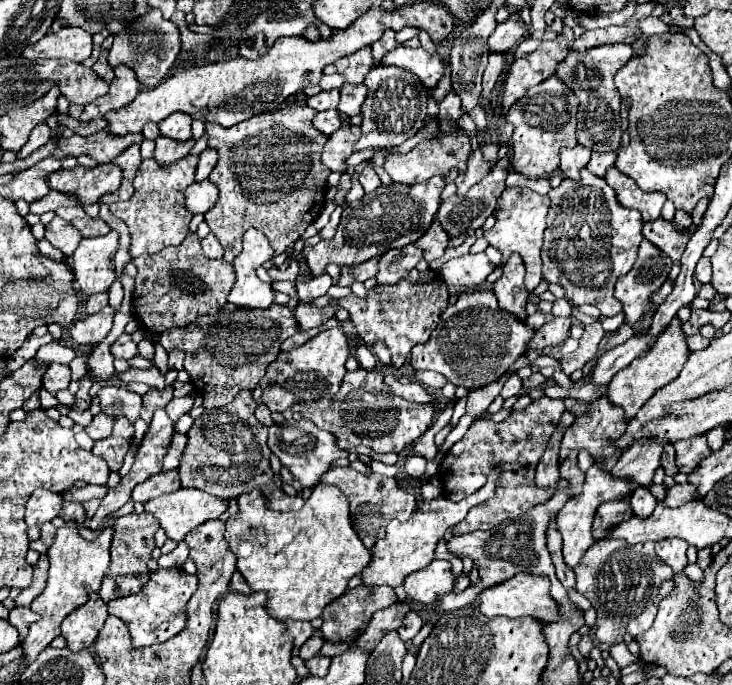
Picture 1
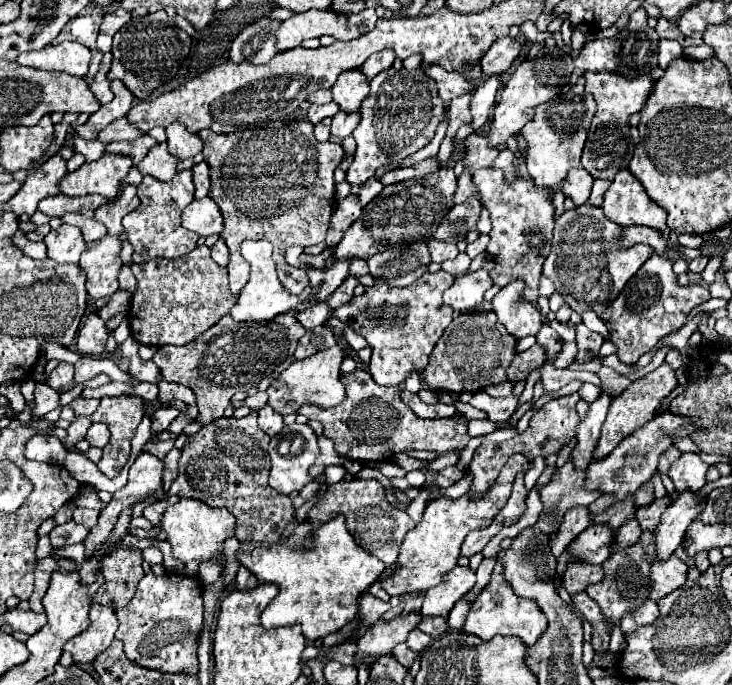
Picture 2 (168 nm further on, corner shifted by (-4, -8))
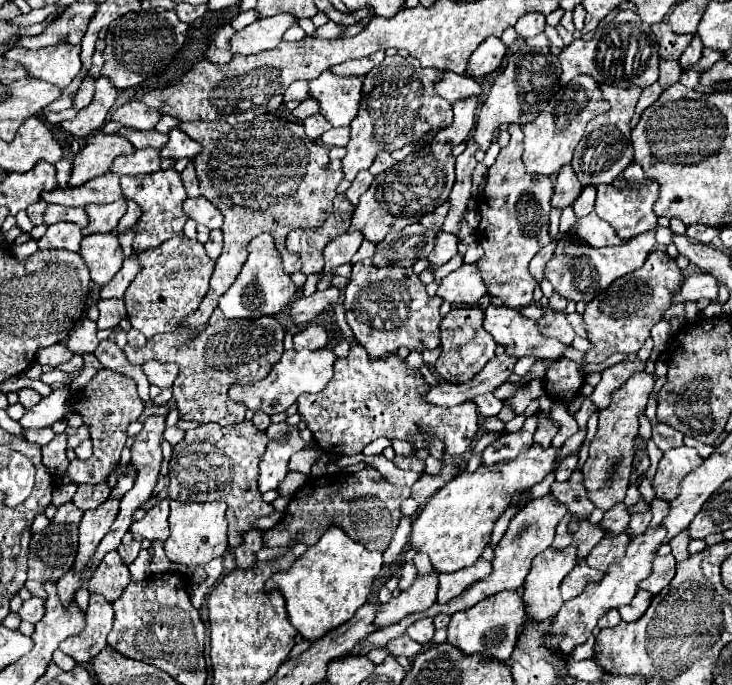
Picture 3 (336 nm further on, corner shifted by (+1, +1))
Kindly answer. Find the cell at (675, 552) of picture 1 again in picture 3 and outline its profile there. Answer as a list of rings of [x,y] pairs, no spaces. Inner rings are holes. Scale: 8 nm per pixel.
[[[667,555],[667,557],[655,557],[655,569],[653,573],[641,581],[641,589],[649,591],[651,595],[657,595],[665,585],[669,585],[669,581],[675,577],[675,557]]]

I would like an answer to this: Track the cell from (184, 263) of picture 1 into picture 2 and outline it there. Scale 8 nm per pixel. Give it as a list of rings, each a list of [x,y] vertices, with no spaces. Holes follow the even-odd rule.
[[[198,246],[186,256],[178,258],[154,258],[142,264],[132,264],[132,272],[138,286],[132,294],[132,304],[128,310],[128,324],[132,336],[140,344],[182,346],[192,342],[198,334],[214,326],[224,314],[230,312],[236,298],[228,298],[228,274],[224,266],[218,266],[208,246]]]

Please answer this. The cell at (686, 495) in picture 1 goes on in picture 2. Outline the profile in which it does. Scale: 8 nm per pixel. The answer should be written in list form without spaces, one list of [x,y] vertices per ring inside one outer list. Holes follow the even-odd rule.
[[[660,498],[660,500],[654,500],[646,506],[640,506],[636,510],[636,518],[640,518],[640,528],[642,530],[654,530],[660,522],[660,516],[664,514],[664,510],[670,506],[670,500],[668,498]]]

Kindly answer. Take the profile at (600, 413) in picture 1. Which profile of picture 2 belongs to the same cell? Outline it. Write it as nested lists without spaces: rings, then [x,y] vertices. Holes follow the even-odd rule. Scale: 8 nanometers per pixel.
[[[566,462],[558,472],[552,476],[550,484],[540,490],[540,500],[544,504],[538,522],[534,524],[542,534],[552,536],[560,524],[562,516],[572,506],[588,506],[600,494],[584,490],[584,472],[576,472],[572,462]]]

